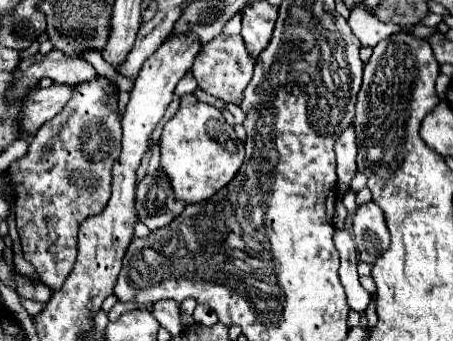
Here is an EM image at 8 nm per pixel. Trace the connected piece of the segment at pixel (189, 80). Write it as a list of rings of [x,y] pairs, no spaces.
[[[187,72],[187,74],[185,74],[185,76],[179,80],[175,94],[177,94],[177,96],[183,96],[183,94],[189,94],[189,92],[195,92],[197,88],[199,88],[199,86],[197,86],[195,78],[191,76],[191,72]]]

